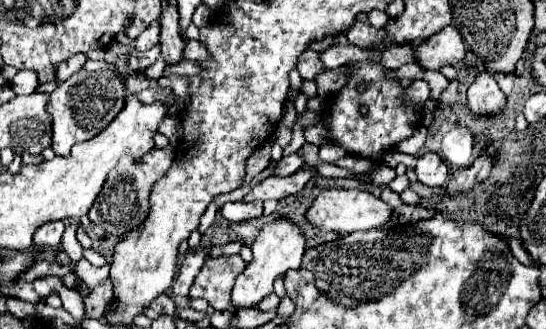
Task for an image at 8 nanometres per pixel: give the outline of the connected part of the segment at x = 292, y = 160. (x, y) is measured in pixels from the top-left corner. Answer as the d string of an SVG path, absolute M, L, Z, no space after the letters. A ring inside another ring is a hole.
M289 155L289 157L283 157L277 161L277 169L275 169L275 175L291 175L295 171L299 171L301 167L305 165L305 159L301 155Z

